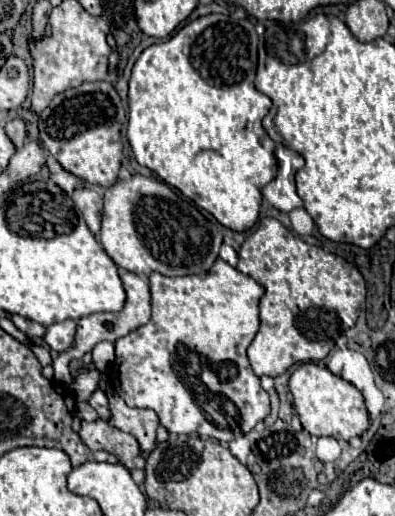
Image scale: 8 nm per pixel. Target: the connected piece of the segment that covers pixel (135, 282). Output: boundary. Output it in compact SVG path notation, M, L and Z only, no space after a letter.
M121 272L121 282L123 282L123 286L127 290L127 300L125 300L123 310L119 310L119 312L95 312L95 314L89 314L89 316L83 316L81 320L77 320L75 348L69 348L69 350L60 353L52 363L55 382L69 386L73 382L73 377L69 372L69 362L73 359L83 358L83 354L91 352L91 348L97 342L103 342L103 340L115 342L117 338L121 338L121 336L129 334L131 330L135 330L135 328L139 328L139 326L149 322L149 316L151 316L149 300L151 300L151 296L149 296L149 282L147 282L147 278L143 278L139 274L133 274L133 272Z

